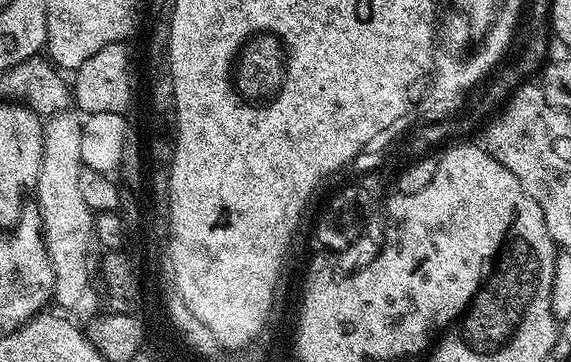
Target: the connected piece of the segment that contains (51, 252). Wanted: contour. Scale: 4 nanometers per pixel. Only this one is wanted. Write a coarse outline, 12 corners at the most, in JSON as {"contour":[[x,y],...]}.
{"contour":[[82,119],[44,123],[34,188],[52,299],[84,299],[94,212],[78,190]]}

